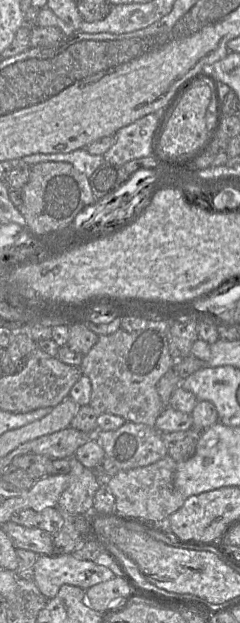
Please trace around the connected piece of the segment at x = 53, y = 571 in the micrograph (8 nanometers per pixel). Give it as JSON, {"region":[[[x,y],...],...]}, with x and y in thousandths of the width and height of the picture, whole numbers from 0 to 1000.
{"region":[[[300,888],[158,891],[142,907],[138,933],[167,950],[213,961],[267,937],[363,947],[479,926],[471,917],[383,899],[321,897]]]}

